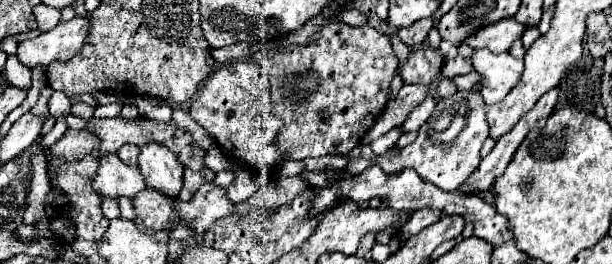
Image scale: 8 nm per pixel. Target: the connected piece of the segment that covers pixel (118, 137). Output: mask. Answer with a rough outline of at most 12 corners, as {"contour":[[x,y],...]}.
{"contour":[[148,118],[98,120],[86,130],[100,138],[100,154],[130,142],[160,142],[182,166],[204,168],[206,152],[186,130]]}

